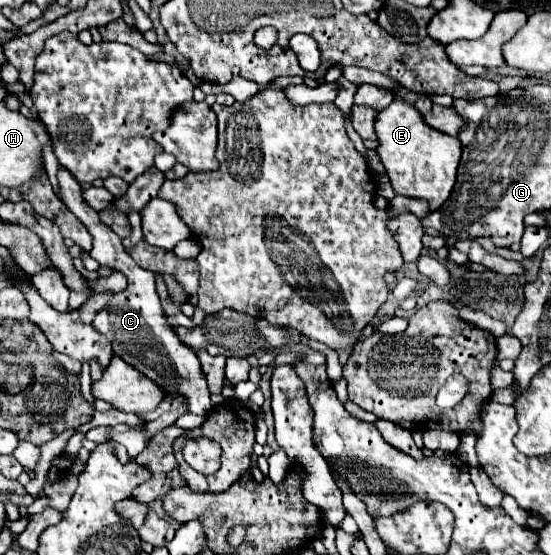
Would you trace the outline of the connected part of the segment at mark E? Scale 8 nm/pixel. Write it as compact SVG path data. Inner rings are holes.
M396 97L388 109L382 109L376 117L376 135L378 135L378 155L382 165L388 171L394 193L424 199L430 211L436 211L452 193L456 183L456 169L460 163L460 141L458 137L440 133L428 125L424 125L422 115Z

